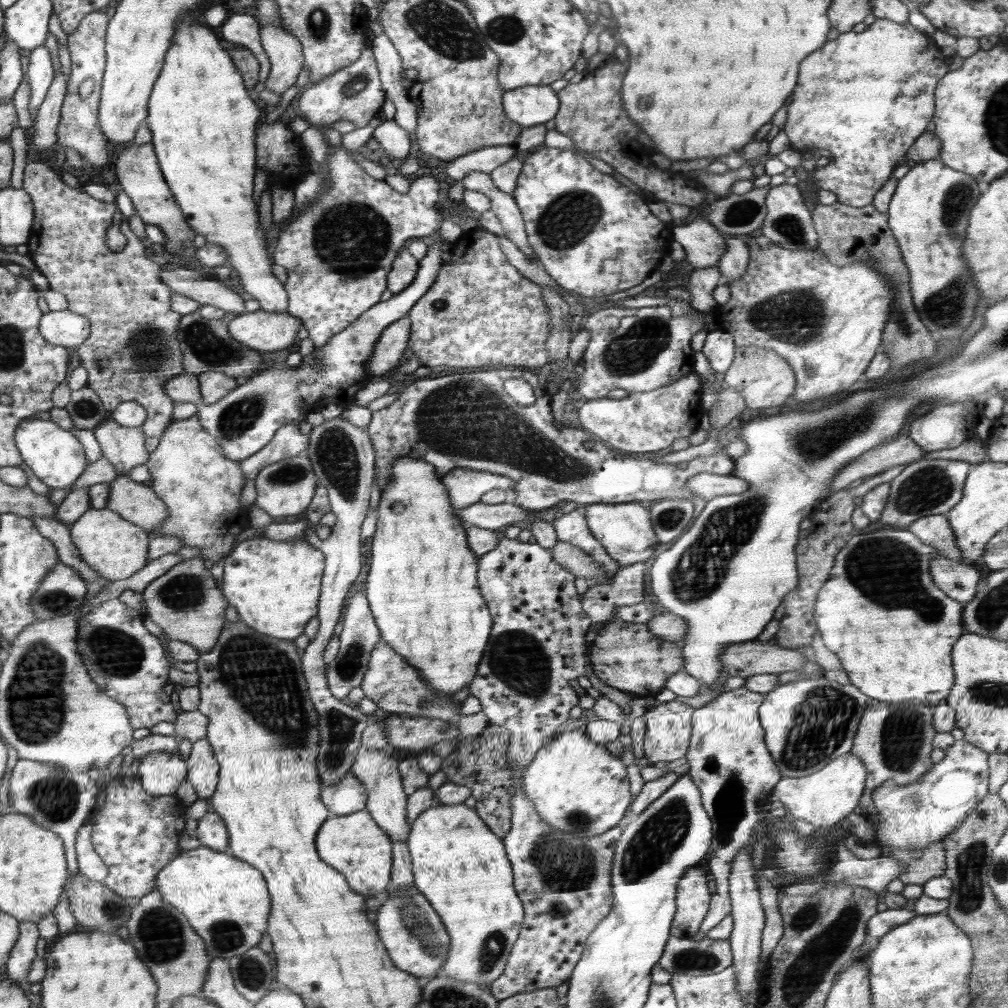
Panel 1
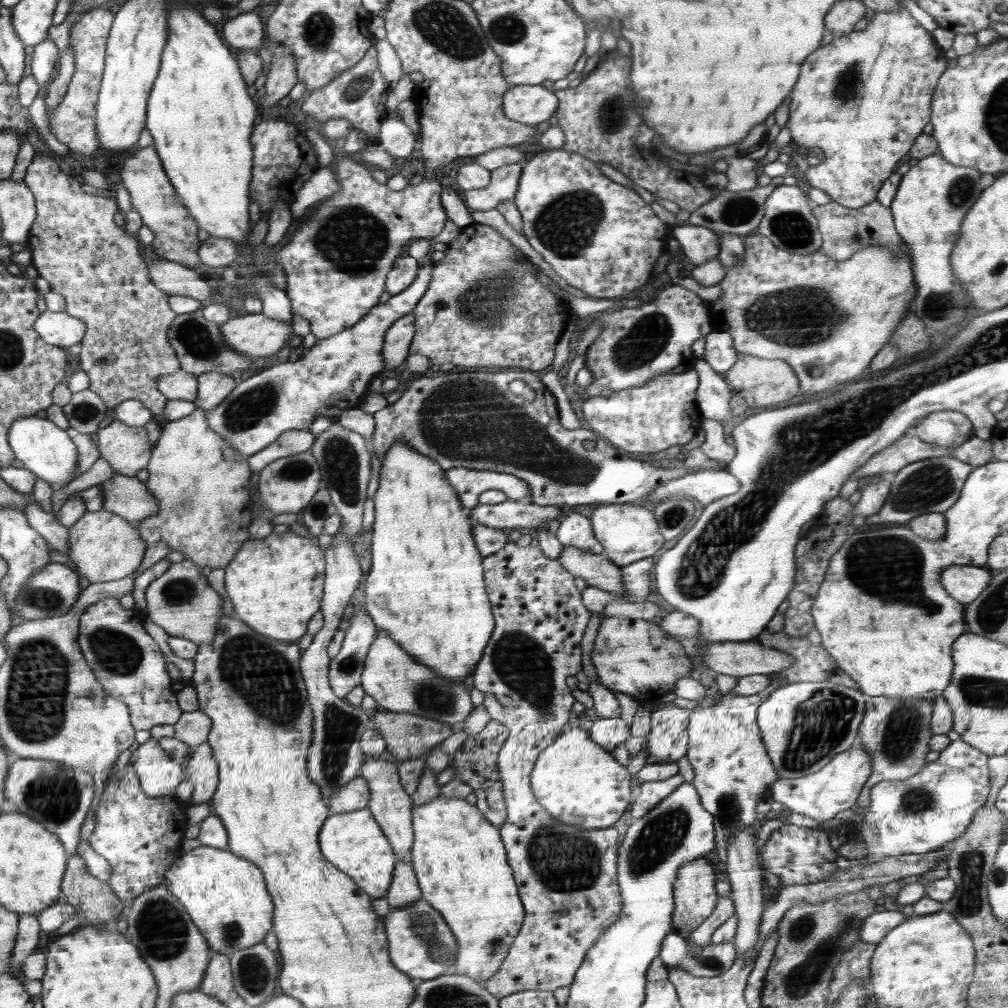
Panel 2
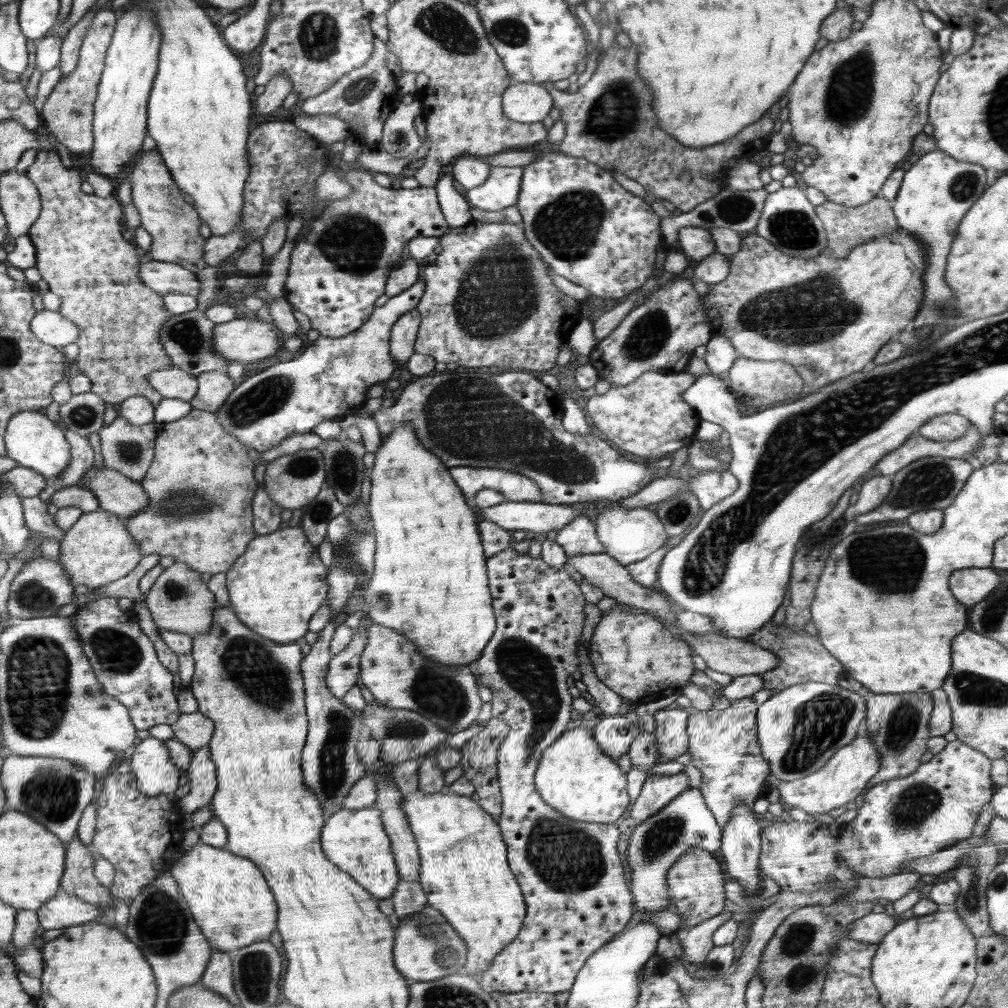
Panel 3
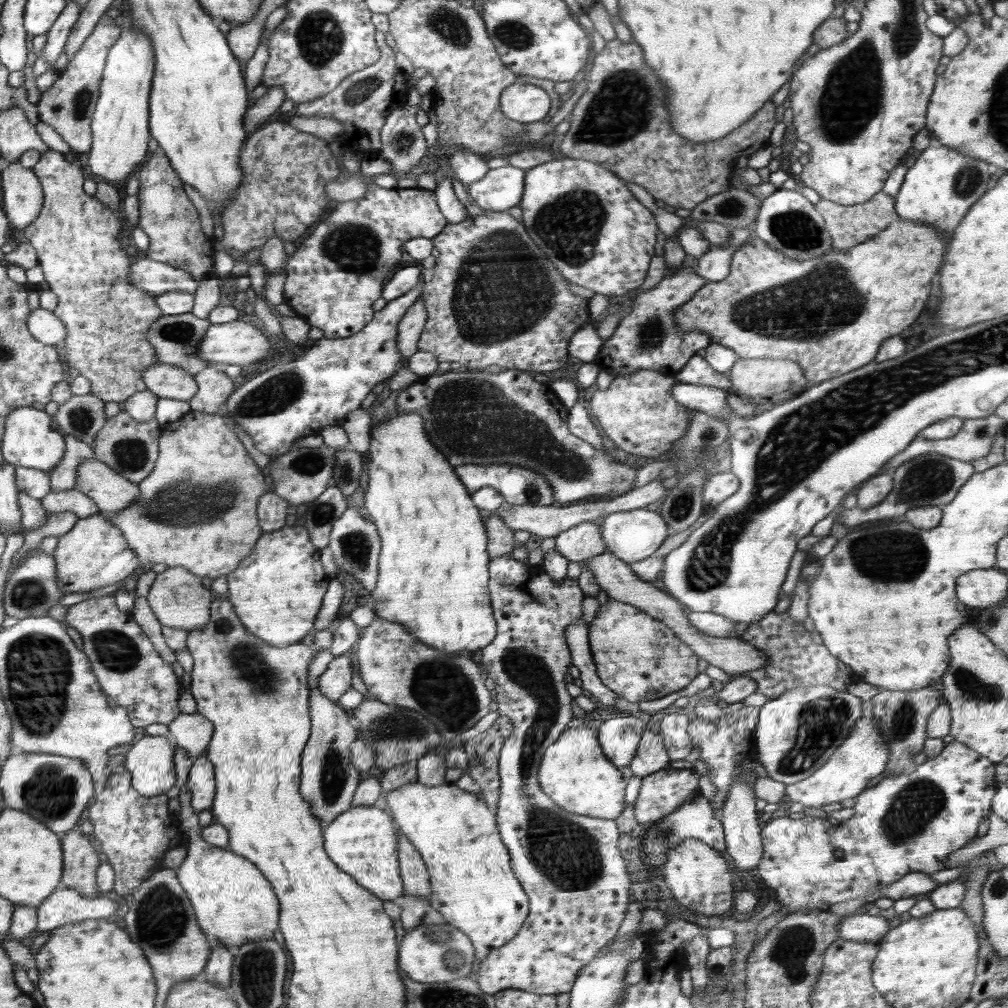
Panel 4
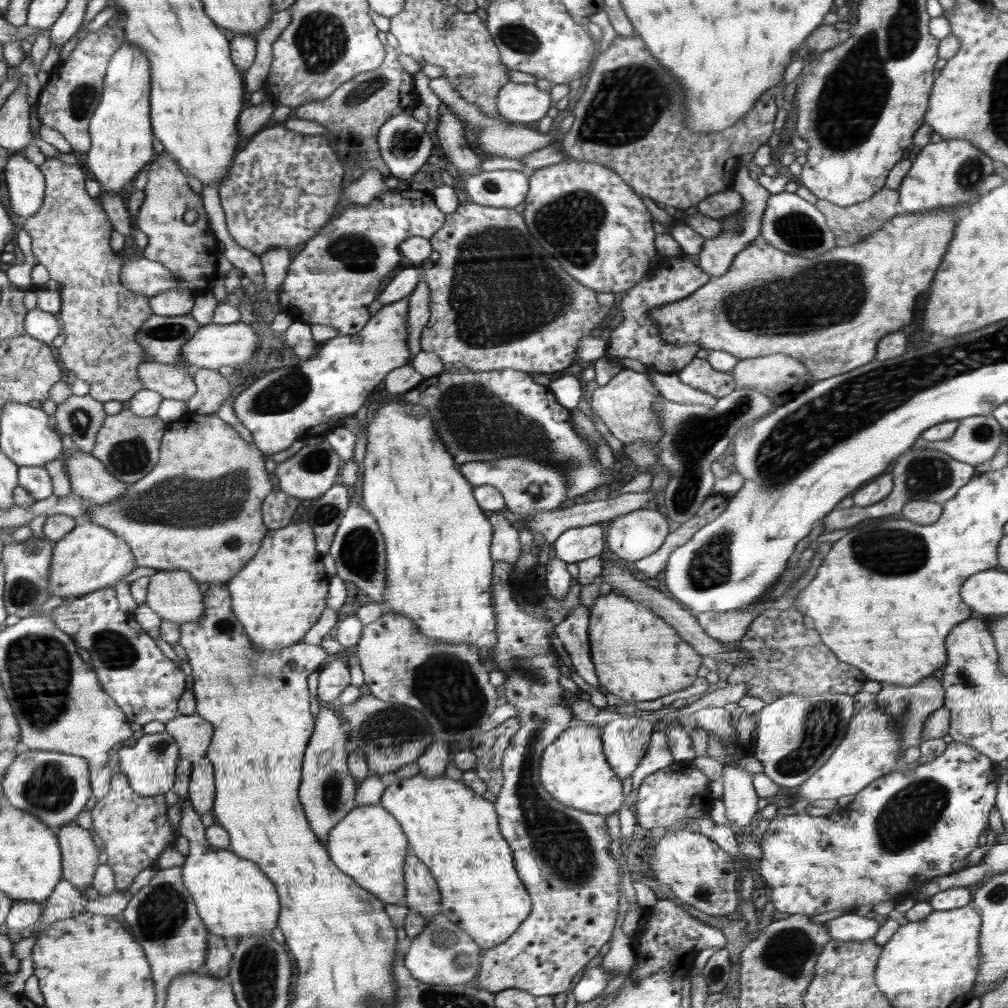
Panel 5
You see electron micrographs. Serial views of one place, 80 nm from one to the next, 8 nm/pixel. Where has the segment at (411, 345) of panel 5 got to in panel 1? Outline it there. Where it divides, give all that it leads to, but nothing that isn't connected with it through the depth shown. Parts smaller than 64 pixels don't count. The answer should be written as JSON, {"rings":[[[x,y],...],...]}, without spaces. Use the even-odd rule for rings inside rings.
{"rings":[[[403,316],[388,326],[376,343],[373,352],[373,359],[369,364],[369,371],[372,376],[380,376],[394,366],[400,364],[400,358],[406,350],[406,344],[411,336],[411,320],[409,316]]]}

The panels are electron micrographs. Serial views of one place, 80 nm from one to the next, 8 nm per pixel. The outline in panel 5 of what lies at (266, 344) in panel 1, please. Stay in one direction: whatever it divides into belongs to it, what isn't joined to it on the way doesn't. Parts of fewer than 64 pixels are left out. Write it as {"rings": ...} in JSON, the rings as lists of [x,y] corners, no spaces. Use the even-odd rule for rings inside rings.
{"rings":[[[241,321],[232,324],[202,325],[197,333],[190,339],[182,349],[181,362],[189,370],[208,368],[218,370],[221,366],[243,365],[249,362],[252,356],[258,352],[258,337],[255,325]]]}

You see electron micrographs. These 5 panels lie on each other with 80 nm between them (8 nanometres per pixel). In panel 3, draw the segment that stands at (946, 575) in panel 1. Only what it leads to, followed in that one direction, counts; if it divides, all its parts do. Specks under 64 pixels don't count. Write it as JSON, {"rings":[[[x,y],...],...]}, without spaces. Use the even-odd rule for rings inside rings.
{"rings":[[[962,568],[954,571],[948,579],[948,586],[952,595],[956,597],[966,608],[974,607],[983,598],[992,595],[1000,585],[999,574],[994,568]]]}

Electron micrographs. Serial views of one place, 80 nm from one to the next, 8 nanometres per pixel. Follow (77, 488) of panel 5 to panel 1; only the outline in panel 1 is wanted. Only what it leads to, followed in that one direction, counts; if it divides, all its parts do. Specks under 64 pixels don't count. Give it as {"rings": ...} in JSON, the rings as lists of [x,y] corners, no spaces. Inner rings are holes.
{"rings":[[[126,475],[117,476],[109,482],[106,507],[140,525],[148,533],[159,527],[169,513],[165,502],[158,498],[149,484],[132,481]]]}

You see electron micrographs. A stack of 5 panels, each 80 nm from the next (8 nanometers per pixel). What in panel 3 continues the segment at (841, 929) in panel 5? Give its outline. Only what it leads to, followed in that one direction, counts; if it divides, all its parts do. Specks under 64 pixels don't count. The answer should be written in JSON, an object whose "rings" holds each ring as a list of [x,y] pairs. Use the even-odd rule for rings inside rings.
{"rings":[[[872,912],[852,922],[848,936],[852,940],[864,943],[879,943],[896,925],[893,916]]]}

